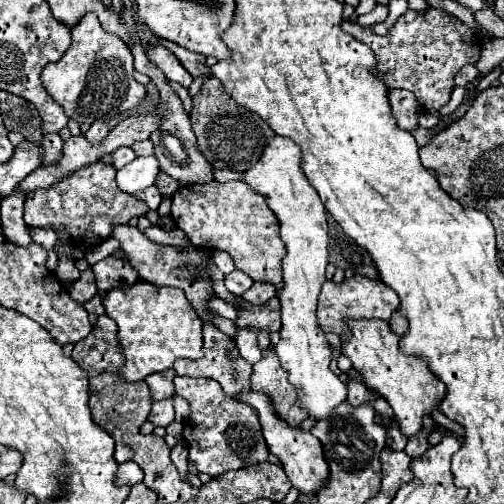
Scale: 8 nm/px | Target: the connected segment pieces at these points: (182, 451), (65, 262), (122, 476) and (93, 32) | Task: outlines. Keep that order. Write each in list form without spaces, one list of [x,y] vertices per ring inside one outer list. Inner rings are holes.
[[[185,442],[178,443],[175,447],[171,449],[170,454],[171,460],[175,467],[177,468],[180,476],[189,483],[187,472],[188,472],[188,447]]]
[[[61,258],[55,274],[59,276],[59,280],[77,280],[79,278],[79,270],[75,268],[71,258]]]
[[[133,462],[119,464],[119,472],[117,472],[117,478],[115,478],[117,486],[133,486],[141,480],[143,480],[143,472],[137,464],[133,464]]]
[[[93,12],[85,14],[73,28],[73,42],[61,60],[47,64],[43,84],[47,92],[65,108],[65,114],[79,124],[91,124],[97,118],[111,120],[111,114],[133,110],[145,98],[145,86],[133,78],[133,56],[129,46],[101,28]]]

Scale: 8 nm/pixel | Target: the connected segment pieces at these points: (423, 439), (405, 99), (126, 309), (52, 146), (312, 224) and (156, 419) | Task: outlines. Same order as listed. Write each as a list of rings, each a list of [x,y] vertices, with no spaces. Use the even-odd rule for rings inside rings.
[[[419,432],[419,434],[415,434],[413,438],[409,438],[409,442],[407,442],[407,446],[405,446],[405,452],[407,452],[411,458],[417,456],[417,454],[423,454],[423,452],[429,448],[427,436],[429,436],[429,432]]]
[[[389,90],[389,100],[393,108],[393,116],[397,118],[397,124],[401,130],[413,132],[417,128],[417,118],[421,114],[419,102],[409,90]]]
[[[139,280],[133,286],[109,290],[103,298],[103,306],[107,316],[119,326],[119,342],[125,354],[121,376],[125,380],[139,382],[153,372],[171,368],[177,358],[197,360],[203,356],[203,322],[181,290],[159,288],[151,282]]]
[[[45,134],[45,138],[43,138],[43,164],[57,162],[61,148],[63,148],[63,140],[59,134]]]
[[[273,136],[273,140],[269,140],[269,144],[267,144],[265,152],[261,154],[261,158],[257,160],[257,164],[253,164],[253,168],[249,168],[245,172],[245,182],[255,192],[265,196],[269,208],[275,212],[275,216],[279,220],[281,240],[287,246],[287,256],[283,258],[285,286],[281,292],[277,292],[279,300],[281,300],[283,326],[281,326],[281,340],[275,346],[275,352],[281,360],[281,366],[289,372],[289,382],[295,388],[299,388],[299,400],[301,400],[303,408],[307,408],[309,416],[313,416],[315,420],[321,420],[323,416],[329,416],[329,412],[347,398],[345,382],[341,382],[341,378],[329,370],[329,362],[331,362],[329,342],[325,340],[325,332],[321,332],[321,328],[317,324],[317,298],[319,298],[321,286],[325,282],[325,266],[327,266],[327,256],[329,256],[327,212],[325,212],[325,206],[323,206],[317,190],[309,184],[309,180],[305,178],[305,174],[301,170],[301,148],[291,138]]]
[[[167,398],[167,400],[157,400],[153,404],[153,410],[149,414],[149,420],[155,424],[155,426],[169,426],[175,418],[175,410],[173,410],[173,398]]]

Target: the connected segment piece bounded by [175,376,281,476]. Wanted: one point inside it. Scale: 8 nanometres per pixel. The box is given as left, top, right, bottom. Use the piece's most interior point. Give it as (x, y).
(221, 432)

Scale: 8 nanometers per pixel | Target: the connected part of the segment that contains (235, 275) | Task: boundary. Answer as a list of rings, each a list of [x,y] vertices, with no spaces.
[[[233,270],[231,274],[225,276],[227,290],[233,292],[233,294],[237,294],[237,296],[241,296],[245,290],[249,290],[251,284],[253,284],[253,280],[245,272],[241,272],[241,270]]]

